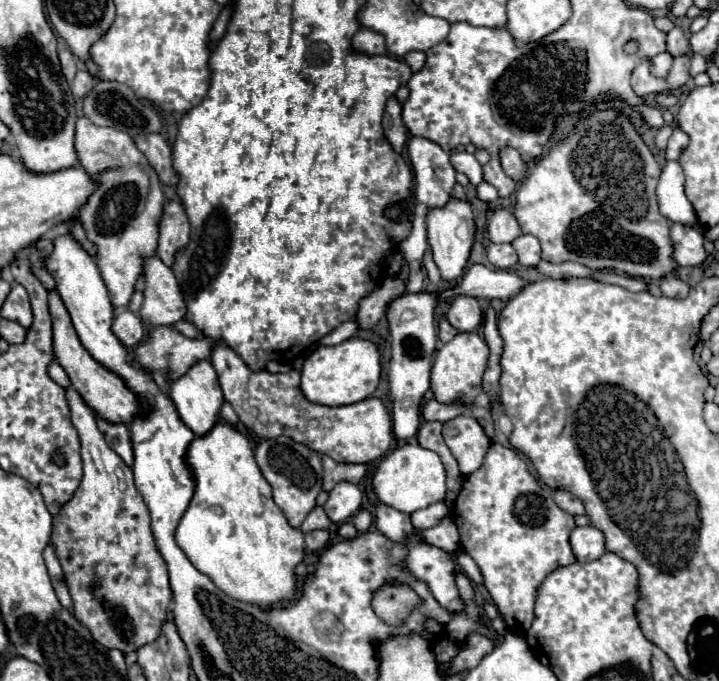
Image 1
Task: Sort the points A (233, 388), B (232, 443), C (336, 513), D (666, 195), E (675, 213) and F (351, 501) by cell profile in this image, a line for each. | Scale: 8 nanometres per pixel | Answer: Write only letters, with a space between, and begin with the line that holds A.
A
B
C F
D E

